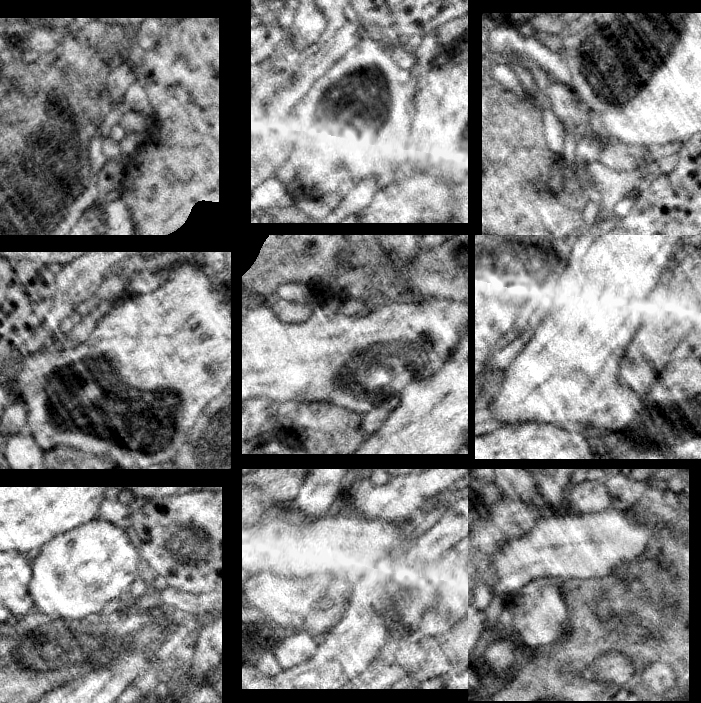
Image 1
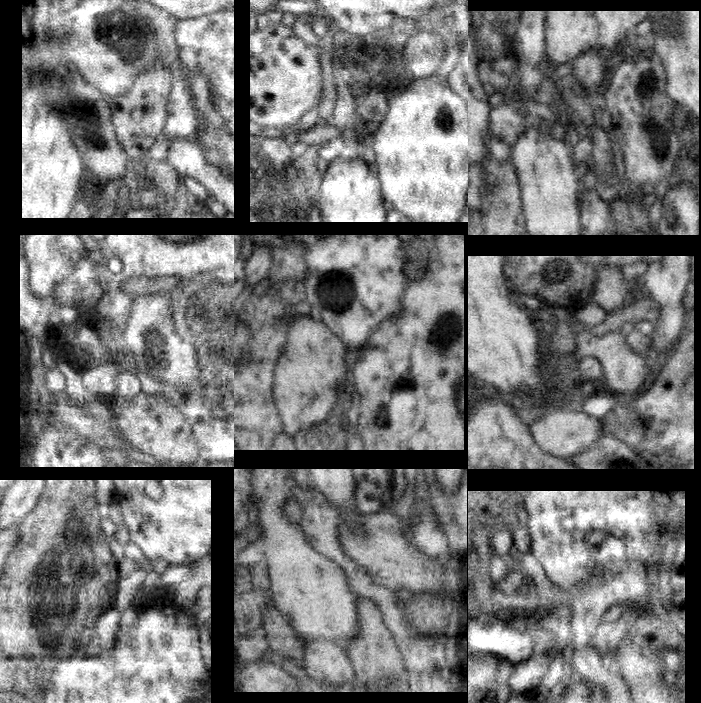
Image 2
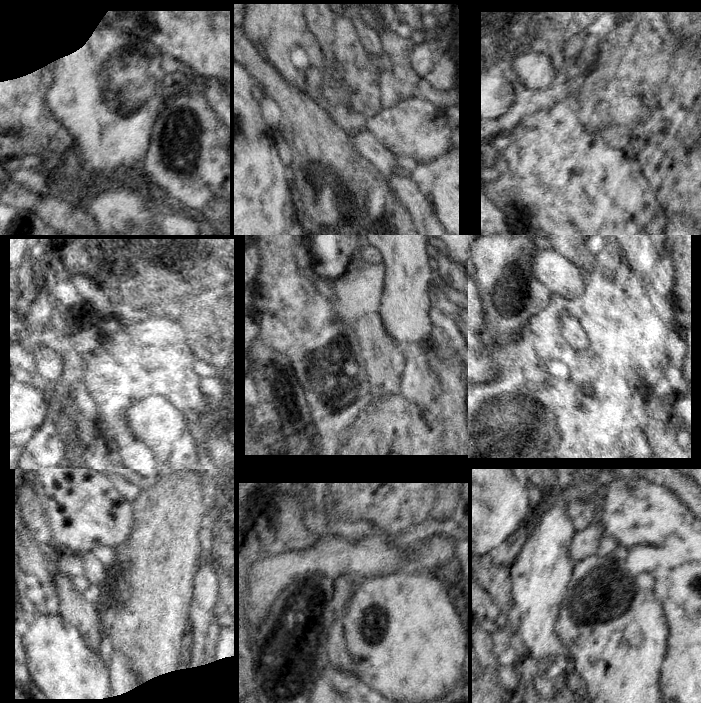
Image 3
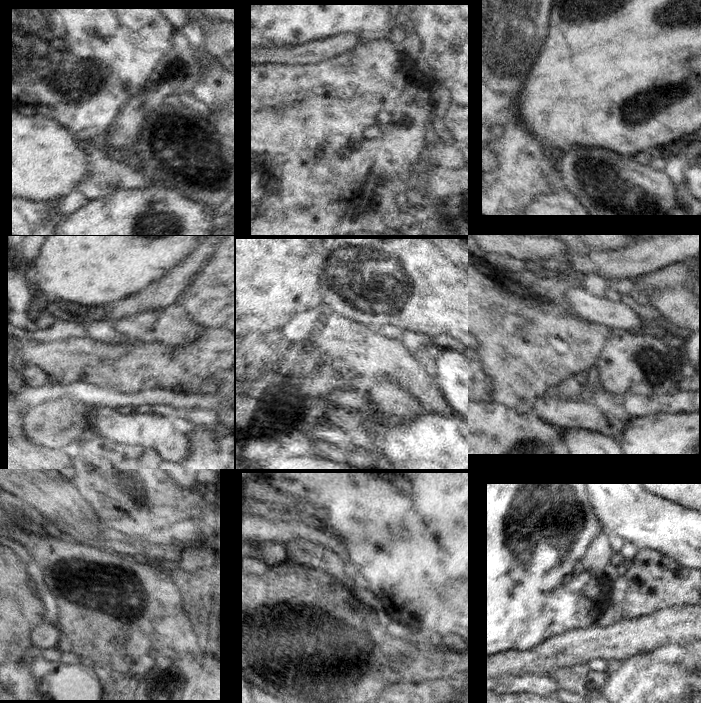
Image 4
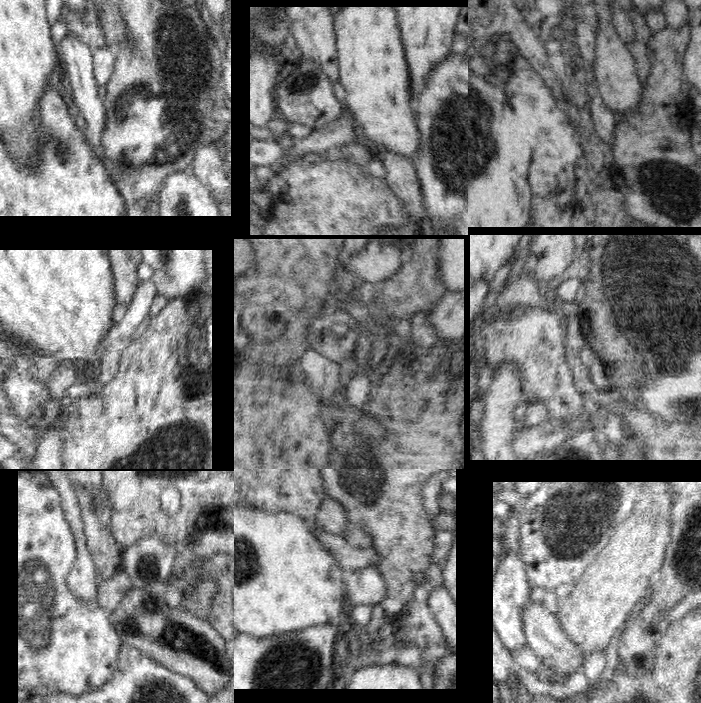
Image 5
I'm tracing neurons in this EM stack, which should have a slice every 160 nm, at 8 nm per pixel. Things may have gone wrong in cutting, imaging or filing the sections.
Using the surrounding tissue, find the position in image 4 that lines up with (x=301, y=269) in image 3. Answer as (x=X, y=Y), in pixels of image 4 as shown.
(x=463, y=327)

